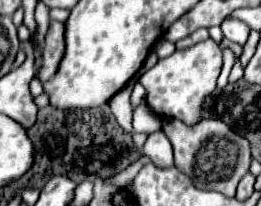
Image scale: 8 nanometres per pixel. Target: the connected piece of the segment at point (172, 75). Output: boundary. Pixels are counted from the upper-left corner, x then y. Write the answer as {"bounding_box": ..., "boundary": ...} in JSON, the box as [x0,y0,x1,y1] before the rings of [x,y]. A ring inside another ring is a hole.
{"bounding_box":[140,39,222,125],"boundary":[[[208,39],[198,45],[192,45],[184,51],[174,51],[170,57],[160,59],[152,69],[148,69],[140,83],[146,89],[146,101],[150,109],[164,119],[180,119],[192,125],[200,121],[204,97],[216,89],[216,79],[222,67],[222,51],[220,47]]]}

